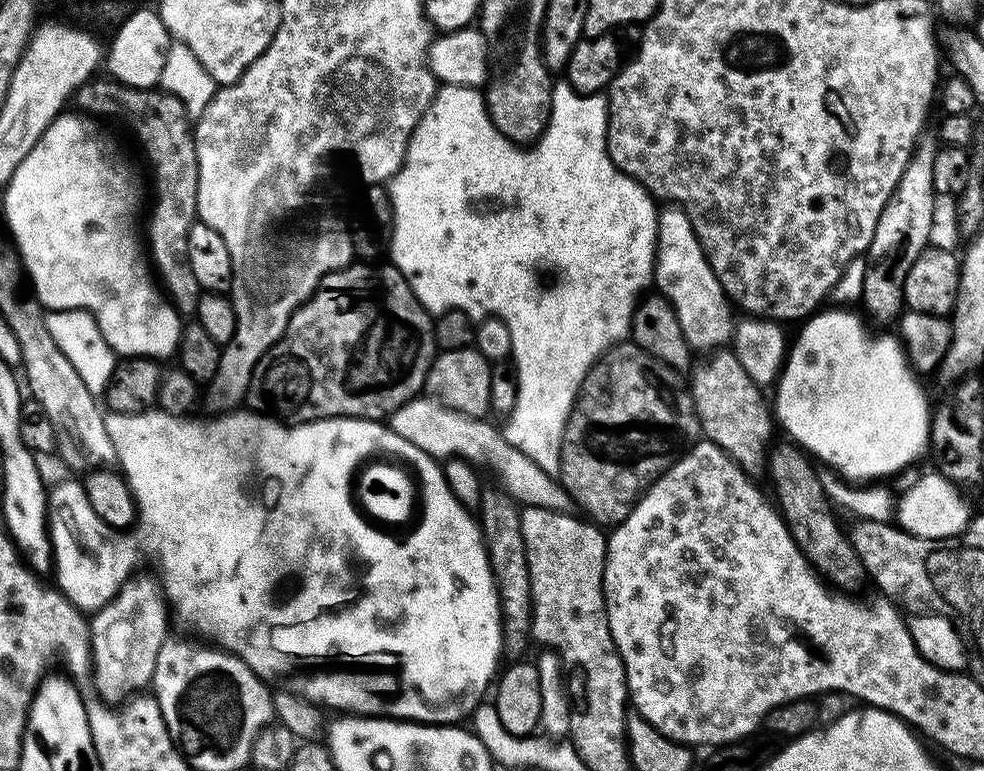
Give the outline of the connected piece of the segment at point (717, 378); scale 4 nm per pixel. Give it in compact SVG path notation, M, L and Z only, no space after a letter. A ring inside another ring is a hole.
M716 350L709 360L695 365L690 372L690 391L696 403L696 419L703 435L717 444L724 453L735 460L741 468L763 469L770 451L774 416L764 405L761 385L756 384L746 374L742 362L738 362L735 351ZM728 351L728 352L724 352ZM692 376L692 380L691 380ZM769 439L769 440L768 440Z

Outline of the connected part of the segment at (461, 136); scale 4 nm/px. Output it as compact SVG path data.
M445 84L437 87L435 98L422 114L418 126L408 140L408 154L387 185L387 189L388 195L392 198L392 213L394 214L390 258L404 268L409 281L415 284L419 301L425 310L439 314L451 311L448 304L460 304L457 312L461 312L464 308L468 308L466 315L469 312L476 312L476 322L489 316L497 316L499 320L506 322L512 339L511 359L516 360L516 405L513 406L508 421L502 424L502 431L504 437L510 442L510 446L522 450L522 454L526 454L526 458L536 463L546 475L555 477L560 470L560 447L564 437L564 427L582 382L593 364L612 345L621 343L629 335L632 314L636 311L637 303L645 291L643 288L653 283L656 256L650 256L650 250L644 250L642 258L636 260L640 264L640 274L638 272L626 274L626 266L624 268L620 264L614 266L614 254L606 254L606 252L592 254L592 252L586 252L584 246L572 246L572 248L550 246L548 242L548 136L543 132L539 140L531 146L512 144L494 126L488 113L485 93L480 88L467 88L461 84Z

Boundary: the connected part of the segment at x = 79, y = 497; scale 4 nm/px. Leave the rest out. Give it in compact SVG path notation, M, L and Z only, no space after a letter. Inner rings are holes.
M64 480L56 489L48 492L48 526L54 553L54 568L55 571L60 571L59 591L69 600L78 601L79 607L85 613L95 613L109 600L113 600L119 588L133 575L132 563L136 560L136 548L132 545L133 537L128 537L128 534L108 525L94 510L87 487L76 480Z

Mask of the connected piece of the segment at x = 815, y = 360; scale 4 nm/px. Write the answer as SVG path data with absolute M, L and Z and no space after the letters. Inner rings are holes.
M835 307L829 312L817 311L799 325L800 333L796 341L791 341L774 388L774 416L779 427L781 424L809 457L831 468L845 481L880 482L883 476L892 476L910 467L923 452L925 455L929 451L933 413L920 385L921 377L910 363L901 337L875 336L864 325L865 317L859 311L847 312L847 307ZM900 428L904 431L904 444L888 444L888 435L898 435Z

